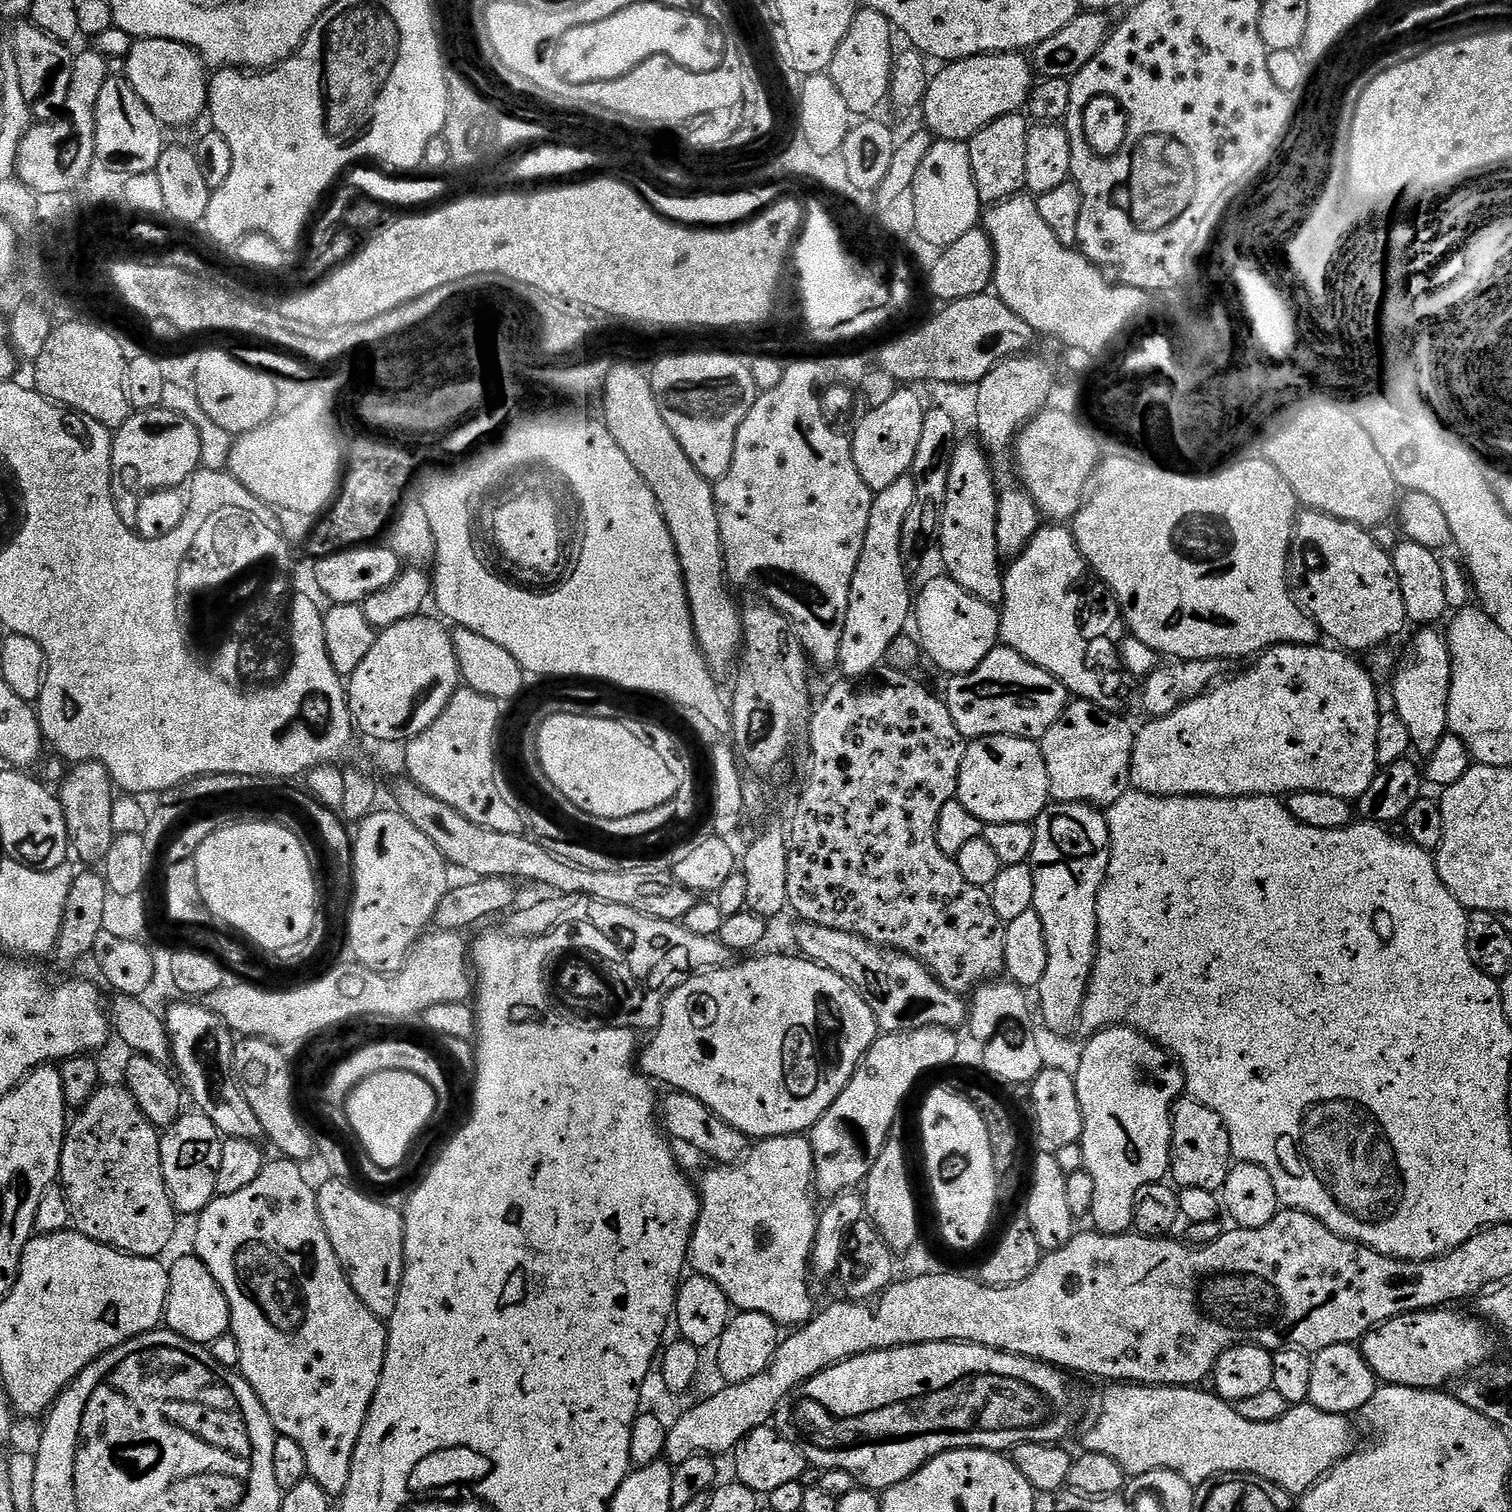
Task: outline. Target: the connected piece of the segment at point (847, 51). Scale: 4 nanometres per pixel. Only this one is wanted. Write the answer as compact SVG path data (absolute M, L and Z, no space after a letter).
M861 7L856 13L854 22L850 22L850 30L846 30L846 38L842 38L842 46L834 50L834 62L828 67L827 75L831 76L834 86L838 86L846 106L853 117L868 118L880 103L889 99L892 90L892 48L894 29L885 16L878 10Z

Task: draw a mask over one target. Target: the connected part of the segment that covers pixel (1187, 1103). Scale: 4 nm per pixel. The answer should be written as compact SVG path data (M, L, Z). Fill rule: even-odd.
M1181 1098L1172 1106L1172 1163L1170 1180L1177 1189L1193 1188L1219 1193L1224 1187L1234 1157L1230 1146L1230 1134L1214 1114L1197 1100Z

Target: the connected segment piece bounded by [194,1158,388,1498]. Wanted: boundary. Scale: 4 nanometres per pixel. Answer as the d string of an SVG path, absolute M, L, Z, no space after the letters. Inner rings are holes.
M287 1158L269 1159L264 1168L246 1186L246 1190L238 1190L238 1194L229 1196L217 1196L216 1199L204 1207L203 1212L199 1213L196 1224L196 1248L195 1255L200 1257L210 1274L222 1286L222 1290L228 1299L230 1306L230 1318L232 1326L230 1329L231 1339L236 1339L236 1352L240 1355L240 1365L238 1371L243 1376L244 1381L258 1394L266 1414L270 1414L270 1422L276 1427L277 1433L288 1440L293 1440L300 1447L300 1452L304 1455L304 1464L308 1467L307 1475L329 1498L343 1497L346 1486L350 1482L350 1470L352 1469L352 1459L354 1450L358 1446L358 1438L362 1434L362 1426L366 1422L366 1414L372 1405L374 1394L378 1390L378 1382L382 1378L384 1369L384 1359L386 1358L386 1346L388 1345L388 1330L385 1321L380 1320L354 1294L354 1290L348 1281L348 1275L342 1270L338 1262L338 1254L334 1254L334 1246L330 1246L330 1238L326 1238L326 1226L322 1226L322 1218L318 1214L318 1202L316 1201L316 1188L308 1185L308 1180L304 1177L304 1172L299 1163Z

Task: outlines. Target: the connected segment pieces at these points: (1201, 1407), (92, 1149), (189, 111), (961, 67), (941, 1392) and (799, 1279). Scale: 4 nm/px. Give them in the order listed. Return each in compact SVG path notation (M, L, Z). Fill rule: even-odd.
M1120 1382L1115 1386L1105 1388L1108 1389L1105 1390L1104 1397L1100 1400L1100 1417L1097 1418L1096 1425L1085 1434L1083 1447L1090 1452L1106 1454L1106 1458L1114 1458L1114 1462L1118 1462L1118 1466L1122 1466L1122 1470L1129 1477L1141 1476L1147 1472L1165 1468L1166 1470L1174 1470L1178 1474L1182 1474L1182 1478L1186 1478L1186 1482L1190 1482L1195 1486L1207 1480L1216 1480L1225 1474L1243 1474L1268 1480L1271 1484L1278 1485L1289 1496L1299 1498L1304 1493L1310 1491L1321 1478L1327 1476L1341 1460L1345 1460L1354 1451L1354 1445L1352 1443L1355 1442L1356 1436L1352 1433L1351 1419L1348 1416L1323 1412L1322 1410L1318 1410L1313 1404L1307 1402L1289 1407L1288 1413L1280 1416L1277 1420L1254 1422L1250 1418L1242 1418L1242 1414L1238 1414L1235 1407L1229 1401L1220 1399L1219 1396L1213 1394L1211 1391L1208 1391L1209 1393L1199 1392L1201 1389L1196 1386L1137 1386L1131 1382Z
M119 1087L97 1088L84 1107L75 1113L76 1121L74 1116L67 1125L60 1155L58 1184L64 1189L75 1231L119 1252L156 1258L161 1255L159 1252L167 1250L168 1243L175 1238L178 1219L160 1165L161 1133L142 1114L138 1102L128 1093L127 1087Z
M157 36L140 38L133 43L124 60L124 76L128 84L134 94L138 94L138 98L146 102L150 114L154 114L161 125L169 129L176 128L179 124L192 124L199 116L205 115L210 76L202 67L196 51L190 46Z
M991 52L985 56L971 56L965 60L954 60L943 65L940 73L933 75L924 95L922 113L927 131L942 140L971 140L978 130L1003 116L1019 113L1027 105L1028 96L1034 87L1034 69L1027 55L1018 52Z
M911 1344L905 1348L888 1348L885 1352L867 1352L850 1358L846 1362L822 1370L805 1384L795 1388L776 1409L774 1427L808 1460L809 1465L816 1464L820 1470L832 1469L845 1471L853 1476L859 1487L869 1490L883 1490L898 1486L906 1478L914 1475L918 1468L943 1452L952 1452L955 1448L986 1448L990 1452L1003 1453L1017 1444L1055 1444L1064 1442L1068 1436L1068 1411L1072 1408L1072 1388L1068 1385L1069 1377L1061 1369L1044 1364L1041 1360L1029 1360L1027 1356L1016 1356L1012 1352L999 1352L996 1348L987 1348L981 1344Z
M797 1134L794 1136L770 1136L761 1139L757 1144L760 1145L758 1145L757 1148L755 1145L755 1147L753 1147L751 1151L747 1153L745 1159L735 1164L729 1164L727 1166L712 1166L712 1169L710 1169L709 1172L701 1178L700 1184L698 1183L700 1217L696 1223L696 1229L692 1231L692 1241L688 1247L688 1264L690 1265L691 1271L695 1273L695 1275L710 1278L710 1282L717 1284L722 1290L722 1294L726 1294L728 1303L733 1309L739 1310L741 1312L761 1312L762 1314L766 1314L769 1318L771 1318L771 1320L773 1320L777 1326L785 1326L784 1324L792 1324L788 1326L799 1326L808 1323L808 1321L811 1320L814 1315L814 1307L812 1308L812 1288L810 1285L808 1285L808 1280L810 1281L810 1265L812 1263L812 1247L814 1246L814 1234L816 1233L816 1222L818 1219L818 1204L816 1208L815 1202L812 1201L812 1196L814 1197L814 1177L816 1175L816 1171L814 1170L814 1154L812 1153L812 1142L807 1135Z

